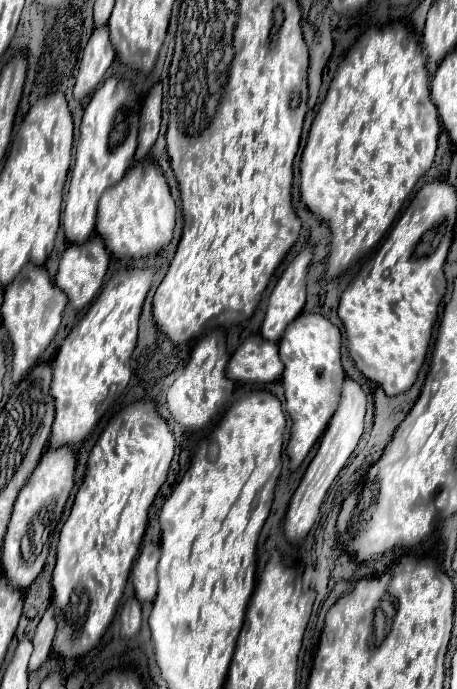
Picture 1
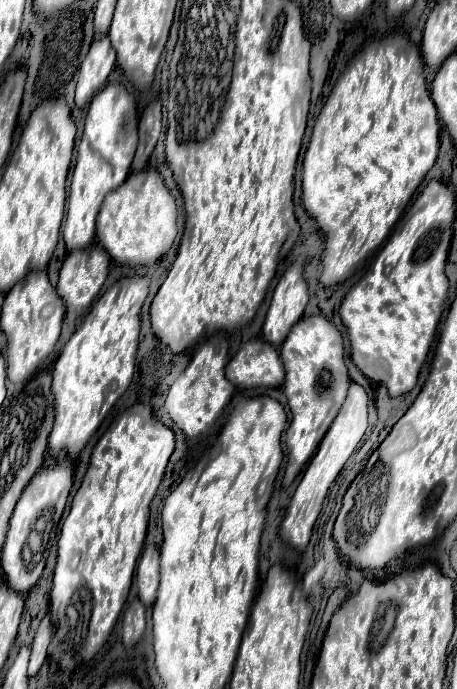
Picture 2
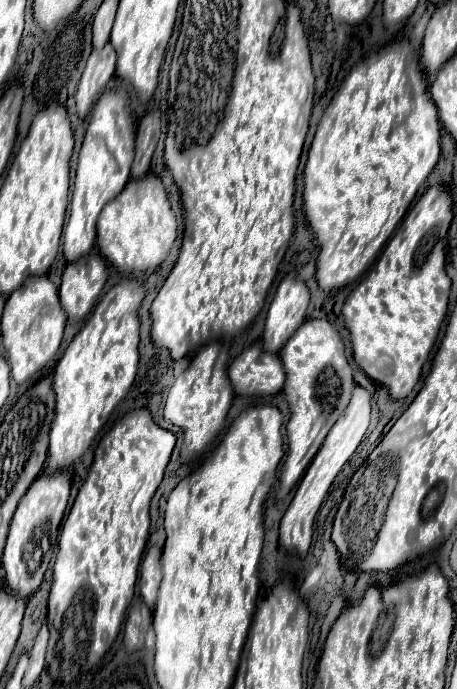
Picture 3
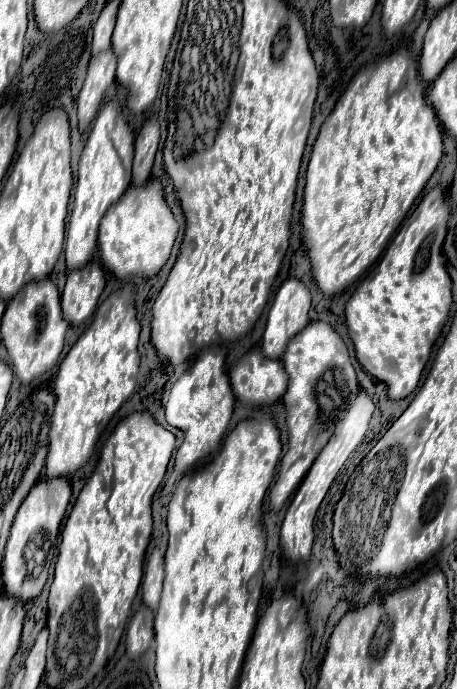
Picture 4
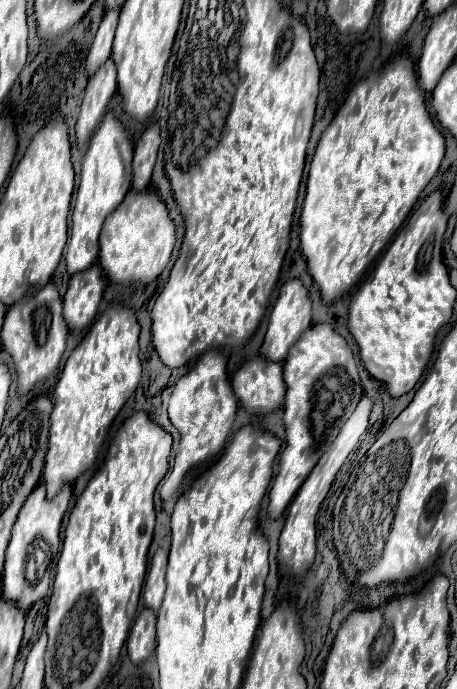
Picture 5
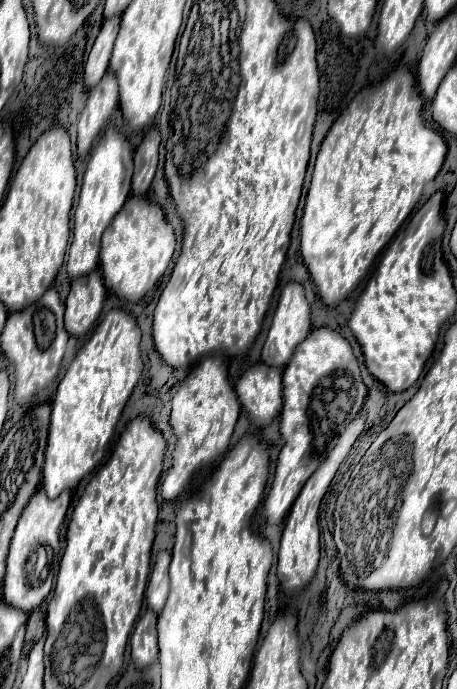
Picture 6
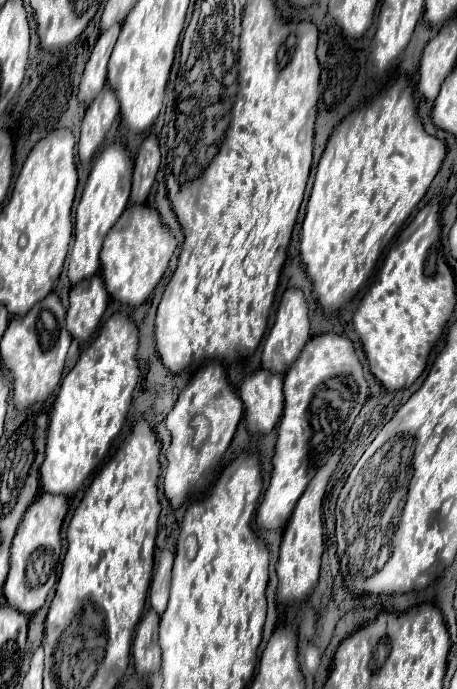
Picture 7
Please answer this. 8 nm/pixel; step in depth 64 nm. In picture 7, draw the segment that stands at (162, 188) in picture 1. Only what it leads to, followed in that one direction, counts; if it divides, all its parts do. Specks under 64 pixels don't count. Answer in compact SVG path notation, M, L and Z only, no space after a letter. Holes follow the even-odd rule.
M130 204L124 210L124 216L120 216L116 222L116 228L108 232L108 240L104 240L104 252L100 252L106 290L118 302L140 306L164 276L174 250L176 238L162 222L158 210L146 204Z

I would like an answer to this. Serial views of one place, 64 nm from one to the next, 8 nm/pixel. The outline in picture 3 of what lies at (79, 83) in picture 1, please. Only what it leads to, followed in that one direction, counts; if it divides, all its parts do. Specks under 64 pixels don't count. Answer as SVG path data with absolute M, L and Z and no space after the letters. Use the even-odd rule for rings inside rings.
M110 42L102 50L92 50L76 92L76 106L80 118L84 118L92 110L98 96L104 92L108 80L114 76L114 66L116 52Z

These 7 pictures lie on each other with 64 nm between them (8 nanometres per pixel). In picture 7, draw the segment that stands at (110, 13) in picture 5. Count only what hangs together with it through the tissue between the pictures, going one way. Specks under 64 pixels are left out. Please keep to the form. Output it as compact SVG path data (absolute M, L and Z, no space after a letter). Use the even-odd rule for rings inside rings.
M114 24L112 28L102 32L94 50L92 50L92 54L90 54L90 58L88 58L88 62L86 62L82 82L80 82L80 94L78 94L80 102L84 106L88 106L104 86L106 64L108 64L108 58L112 54L112 48L116 44L118 34L120 34L120 24Z

